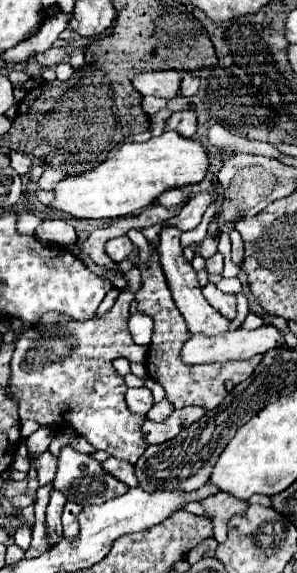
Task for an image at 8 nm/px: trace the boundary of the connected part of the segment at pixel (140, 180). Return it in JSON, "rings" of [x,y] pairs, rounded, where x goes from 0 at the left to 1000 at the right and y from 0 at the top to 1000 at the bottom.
{"rings":[[[556,229],[535,239],[508,239],[488,250],[414,250],[354,284],[320,291],[300,302],[259,305],[259,309],[219,309],[185,323],[185,351],[178,365],[232,372],[253,382],[387,382],[387,379],[428,379],[495,358],[508,358],[542,337],[623,323],[650,323],[684,316],[704,291],[704,271],[697,260],[657,246],[630,243],[616,236],[596,236],[596,229]]]}

